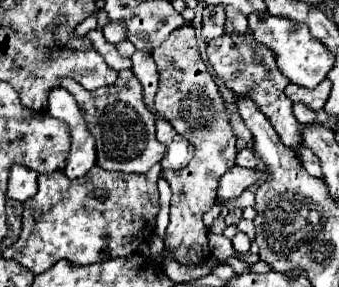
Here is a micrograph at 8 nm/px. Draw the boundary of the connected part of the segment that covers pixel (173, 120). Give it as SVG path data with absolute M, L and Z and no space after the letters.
M182 27L168 35L168 39L154 49L154 61L158 67L158 91L154 97L156 113L166 119L184 139L194 145L194 159L178 171L164 169L162 177L172 187L170 225L166 229L164 245L174 251L174 259L182 265L198 265L210 257L208 231L202 223L202 215L216 203L214 187L220 177L234 167L236 137L230 125L226 103L218 93L212 75L206 71L202 55L198 51L194 27Z

